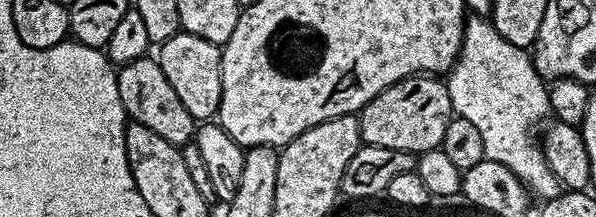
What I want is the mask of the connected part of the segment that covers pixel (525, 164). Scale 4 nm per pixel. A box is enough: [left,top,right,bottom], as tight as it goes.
[447,18,559,200]

